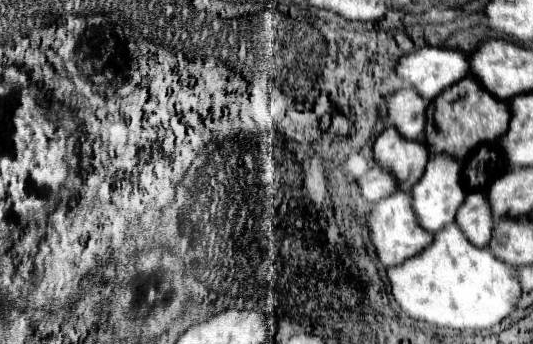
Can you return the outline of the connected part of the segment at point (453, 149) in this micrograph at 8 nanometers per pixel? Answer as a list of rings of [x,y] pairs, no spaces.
[[[464,77],[446,91],[442,91],[438,97],[430,101],[426,107],[426,127],[424,127],[424,145],[430,155],[450,155],[458,161],[466,159],[466,155],[480,143],[496,141],[502,133],[506,133],[510,121],[510,111],[506,103],[500,99],[494,99],[492,95],[486,95],[474,79]]]

